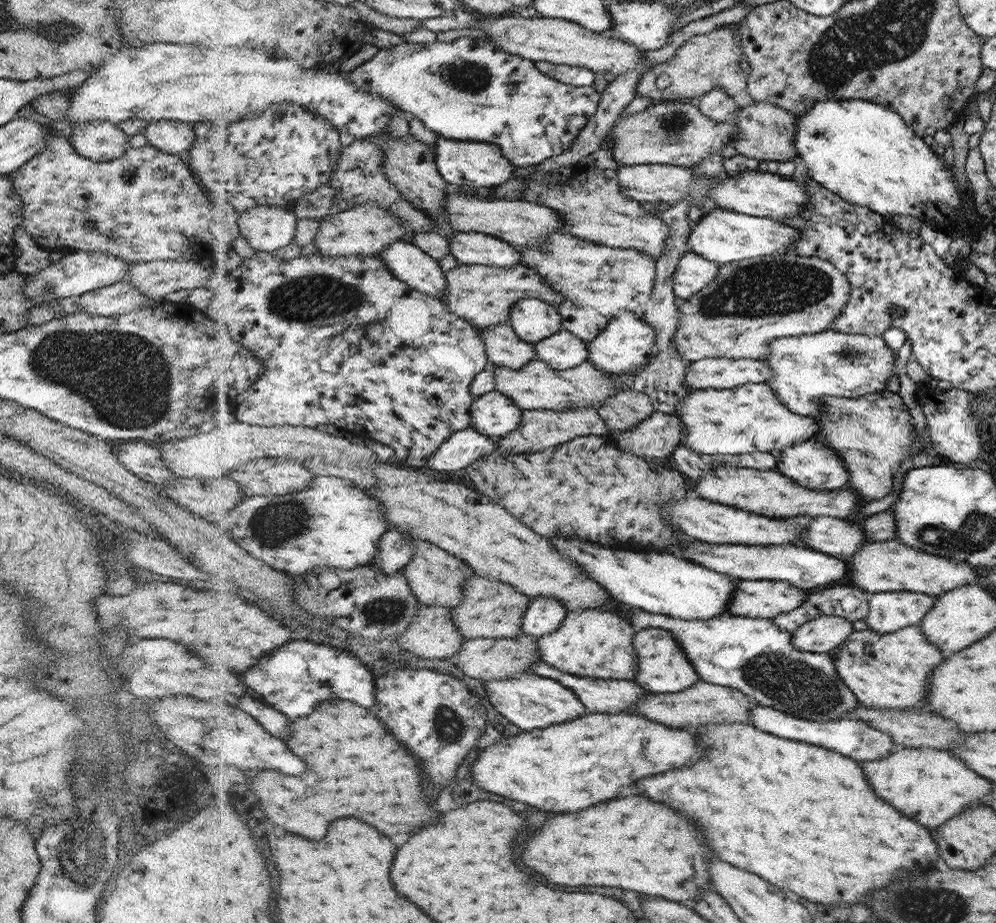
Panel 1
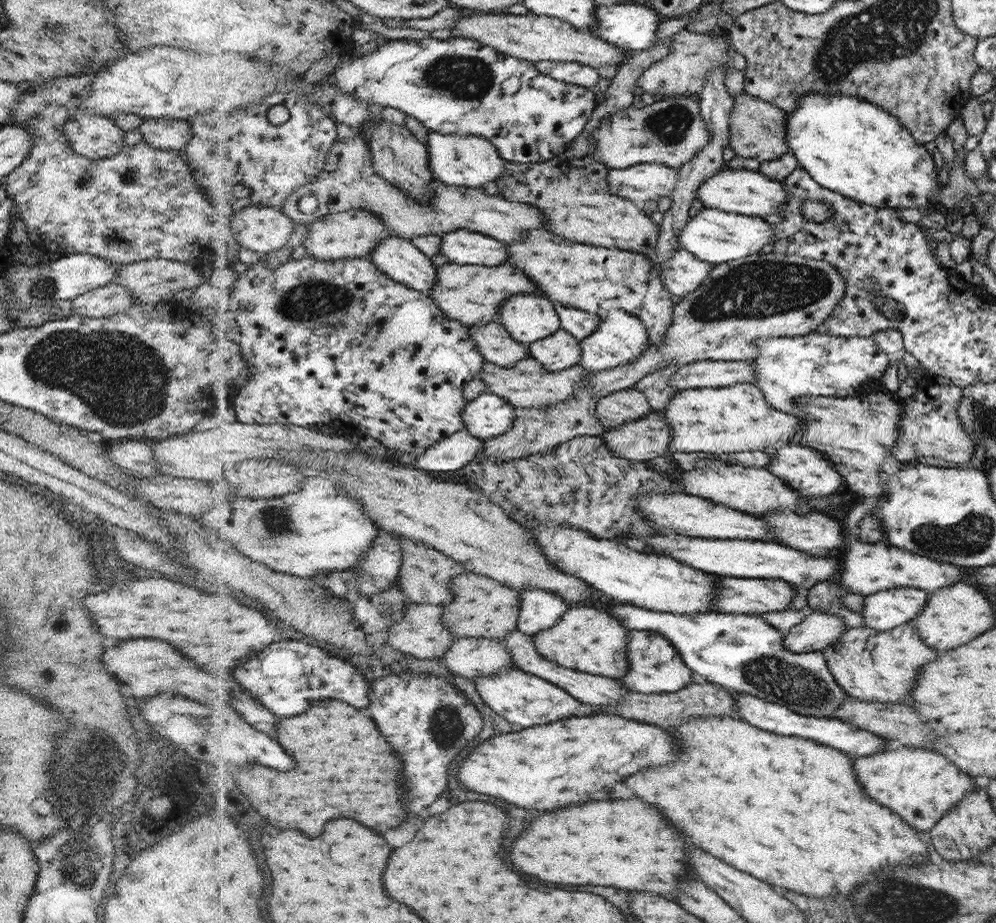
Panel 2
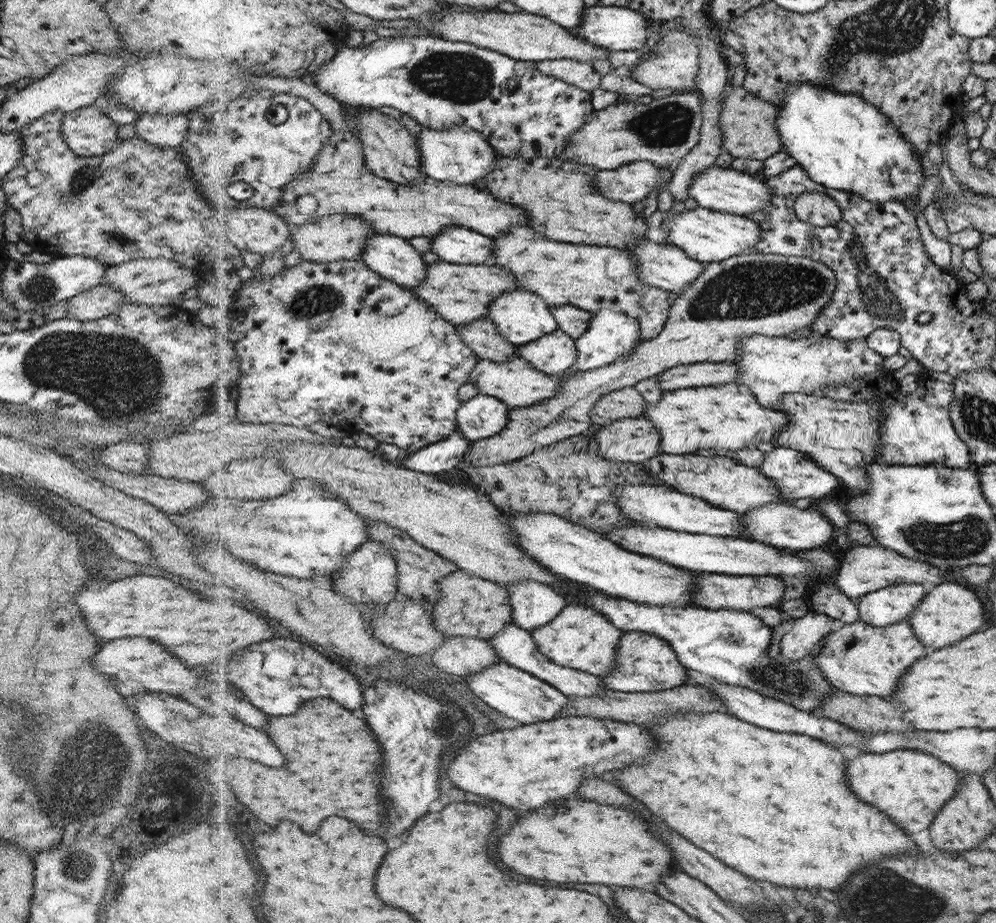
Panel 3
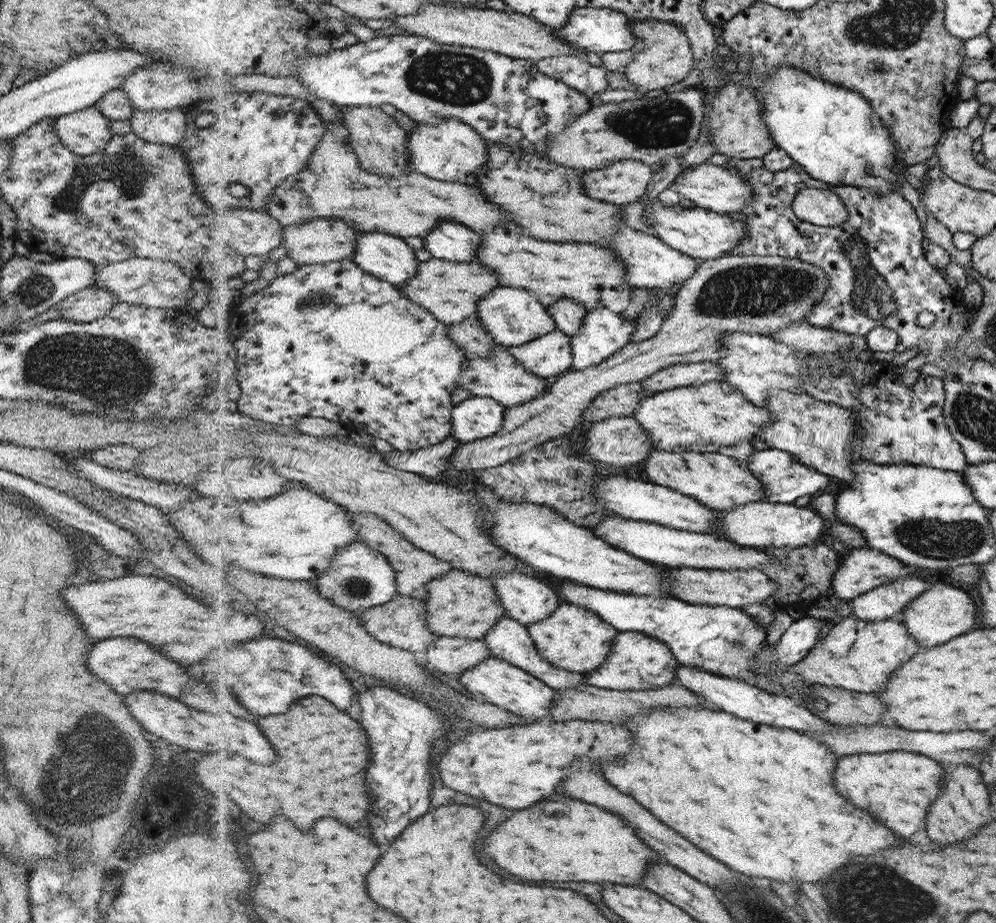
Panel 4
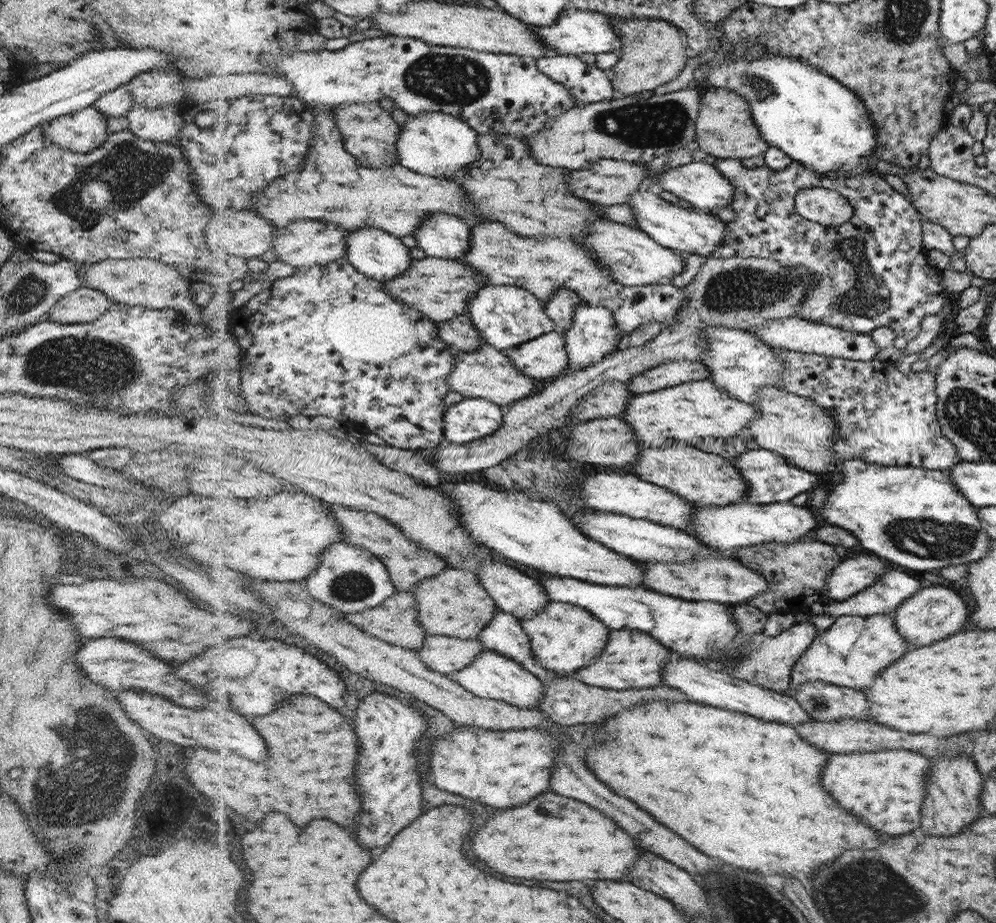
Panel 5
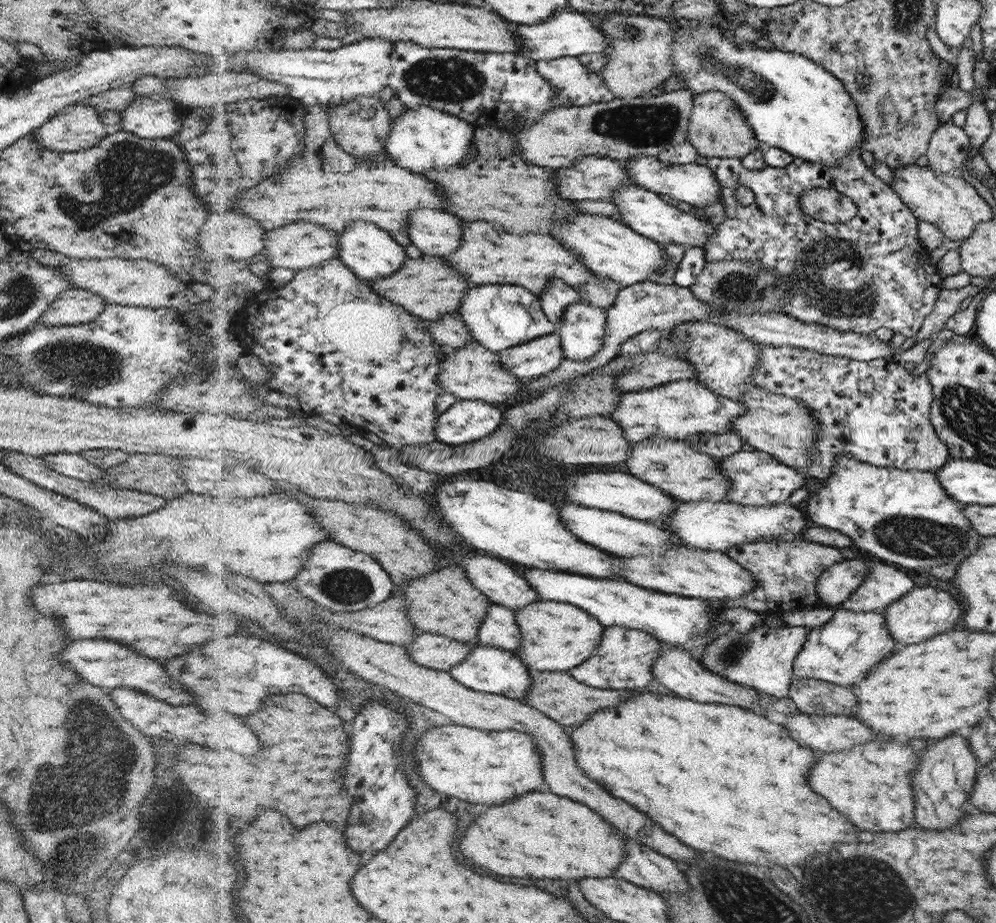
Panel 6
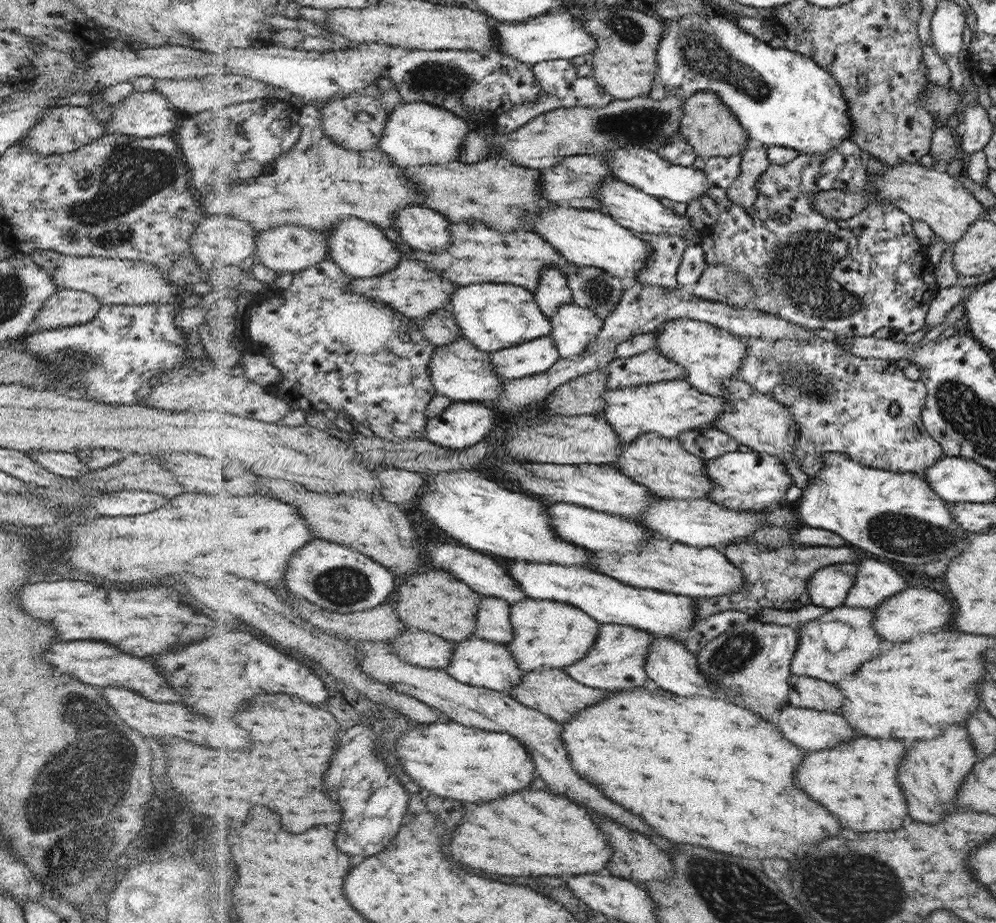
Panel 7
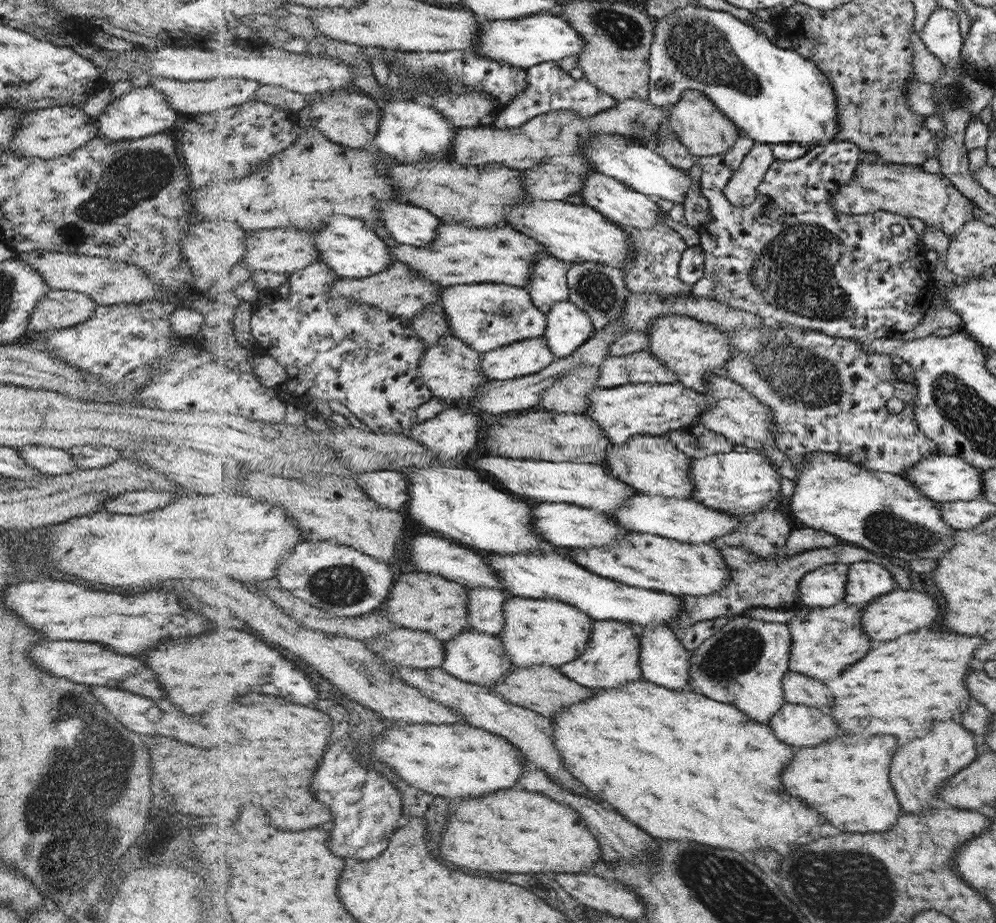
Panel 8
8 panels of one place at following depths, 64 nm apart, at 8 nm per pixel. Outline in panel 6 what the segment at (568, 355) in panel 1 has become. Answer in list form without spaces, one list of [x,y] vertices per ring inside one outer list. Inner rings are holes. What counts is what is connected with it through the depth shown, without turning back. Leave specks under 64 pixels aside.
[[[556,332],[502,350],[499,357],[503,367],[522,380],[550,374],[566,359]]]

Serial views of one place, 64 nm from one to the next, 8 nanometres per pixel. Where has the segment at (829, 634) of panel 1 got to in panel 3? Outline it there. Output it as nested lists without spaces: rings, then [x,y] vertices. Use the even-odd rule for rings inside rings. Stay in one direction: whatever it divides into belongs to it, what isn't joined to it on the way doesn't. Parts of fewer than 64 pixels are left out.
[[[809,610],[788,626],[780,640],[780,654],[788,661],[804,658],[818,650],[838,625],[832,617]]]

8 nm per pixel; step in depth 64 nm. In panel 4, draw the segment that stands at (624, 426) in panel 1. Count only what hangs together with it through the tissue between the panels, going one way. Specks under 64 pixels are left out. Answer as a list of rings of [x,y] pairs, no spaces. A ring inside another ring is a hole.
[[[620,384],[601,392],[583,413],[583,421],[598,423],[612,417],[632,417],[643,399],[635,386]]]

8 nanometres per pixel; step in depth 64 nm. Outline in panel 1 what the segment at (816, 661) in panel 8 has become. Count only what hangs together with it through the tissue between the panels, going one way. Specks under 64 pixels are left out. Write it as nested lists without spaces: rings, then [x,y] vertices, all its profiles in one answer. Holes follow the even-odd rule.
[[[919,625],[908,626],[890,634],[882,634],[870,628],[855,631],[844,644],[828,652],[835,660],[835,666],[840,678],[853,690],[858,702],[868,708],[891,708],[905,710],[924,704],[926,698],[926,672],[928,678],[932,670],[944,660],[940,650],[925,637]]]

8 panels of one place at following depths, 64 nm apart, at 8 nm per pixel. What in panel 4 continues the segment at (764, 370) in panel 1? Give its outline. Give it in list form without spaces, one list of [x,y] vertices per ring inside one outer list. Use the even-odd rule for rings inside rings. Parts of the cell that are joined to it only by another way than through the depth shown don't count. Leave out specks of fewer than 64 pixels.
[[[698,362],[670,365],[655,372],[652,376],[641,380],[638,384],[642,389],[655,393],[674,390],[681,386],[694,386],[712,381],[722,381],[725,370],[716,362]]]

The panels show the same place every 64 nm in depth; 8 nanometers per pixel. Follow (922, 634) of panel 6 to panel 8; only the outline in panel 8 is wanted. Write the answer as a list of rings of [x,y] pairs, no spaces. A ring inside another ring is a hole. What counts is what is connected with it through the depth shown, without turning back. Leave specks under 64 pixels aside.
[[[900,588],[875,598],[871,604],[862,608],[862,610],[863,631],[874,641],[894,640],[900,638],[903,634],[918,630],[922,626],[932,626],[932,624],[938,622],[938,616],[942,612],[936,598],[932,598],[930,594],[916,592],[914,589],[904,590]]]

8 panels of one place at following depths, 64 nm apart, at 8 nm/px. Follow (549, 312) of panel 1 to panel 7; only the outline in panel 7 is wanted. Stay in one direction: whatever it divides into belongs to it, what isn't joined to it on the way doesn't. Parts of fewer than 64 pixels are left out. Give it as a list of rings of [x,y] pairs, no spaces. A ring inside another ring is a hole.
[[[484,283],[461,286],[450,309],[456,313],[464,329],[464,338],[471,340],[481,351],[496,352],[504,348],[534,341],[551,334],[551,319],[541,310],[535,295],[527,288],[508,283]]]

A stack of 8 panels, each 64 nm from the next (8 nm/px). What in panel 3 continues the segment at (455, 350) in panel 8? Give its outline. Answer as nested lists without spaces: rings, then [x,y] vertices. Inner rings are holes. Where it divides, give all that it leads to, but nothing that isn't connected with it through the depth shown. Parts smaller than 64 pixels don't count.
[[[513,356],[506,362],[494,362],[488,359],[479,359],[475,370],[469,375],[468,383],[475,384],[480,394],[499,398],[510,409],[514,407],[532,406],[545,400],[551,400],[561,390],[563,382],[577,373],[577,368],[572,365],[570,369],[561,374],[546,374],[544,371],[532,366],[531,362],[520,356]]]

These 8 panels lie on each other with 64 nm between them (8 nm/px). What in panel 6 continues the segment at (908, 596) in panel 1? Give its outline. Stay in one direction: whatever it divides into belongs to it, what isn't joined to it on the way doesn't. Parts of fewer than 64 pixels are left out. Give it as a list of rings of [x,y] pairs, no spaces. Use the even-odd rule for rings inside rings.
[[[870,558],[862,560],[869,566],[869,574],[840,607],[852,612],[884,613],[889,606],[916,587],[914,581],[897,566]]]

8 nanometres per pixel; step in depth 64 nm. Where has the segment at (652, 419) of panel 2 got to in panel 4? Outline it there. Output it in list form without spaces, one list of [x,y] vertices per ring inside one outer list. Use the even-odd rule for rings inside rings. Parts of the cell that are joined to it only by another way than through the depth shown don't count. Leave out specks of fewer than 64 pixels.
[[[612,417],[598,423],[592,423],[586,430],[587,446],[584,446],[584,454],[588,458],[594,458],[598,462],[605,462],[615,467],[626,467],[627,464],[637,464],[647,460],[650,453],[654,452],[653,442],[644,427],[640,426],[638,419],[634,417]]]

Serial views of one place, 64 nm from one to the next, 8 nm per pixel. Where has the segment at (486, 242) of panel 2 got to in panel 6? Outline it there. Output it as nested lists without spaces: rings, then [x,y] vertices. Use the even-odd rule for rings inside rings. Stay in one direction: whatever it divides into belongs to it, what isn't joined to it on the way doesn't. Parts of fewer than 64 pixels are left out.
[[[422,208],[411,212],[408,232],[425,256],[444,257],[456,254],[463,245],[464,224],[454,213]]]

